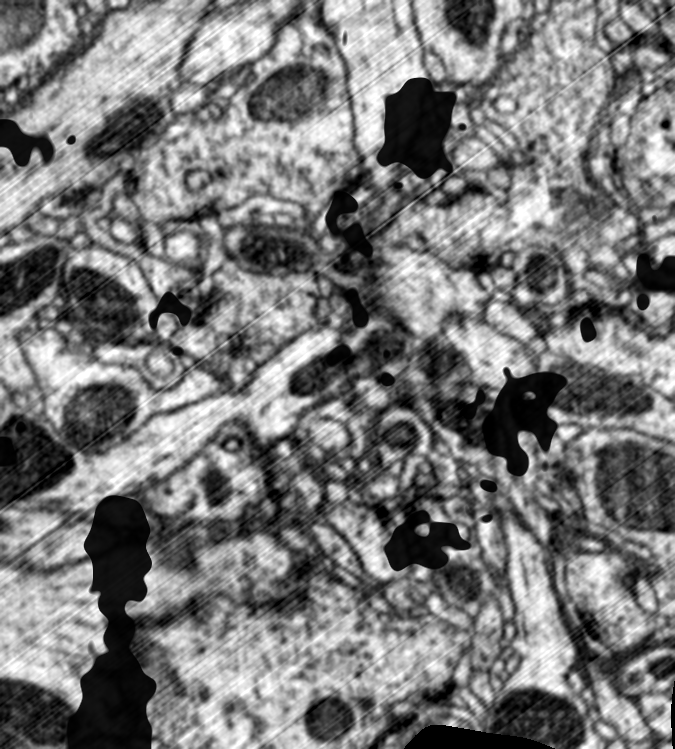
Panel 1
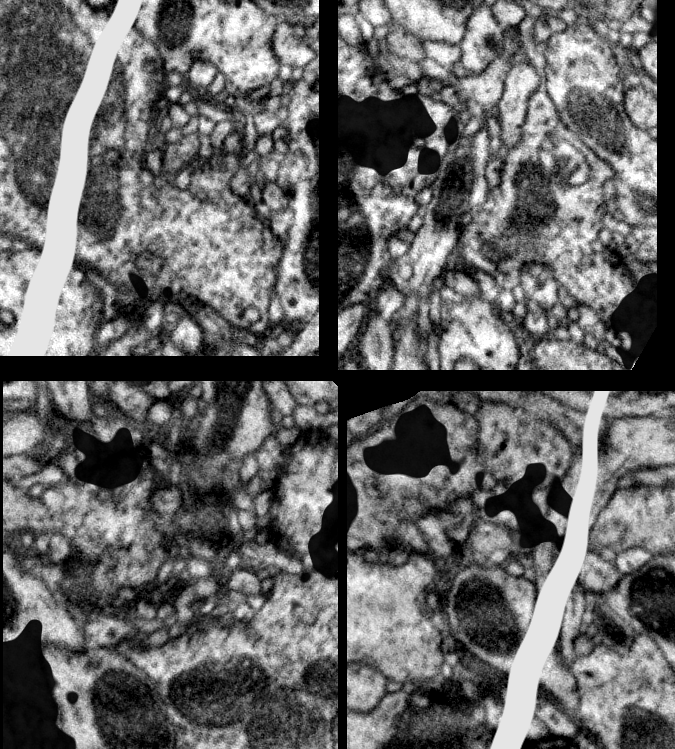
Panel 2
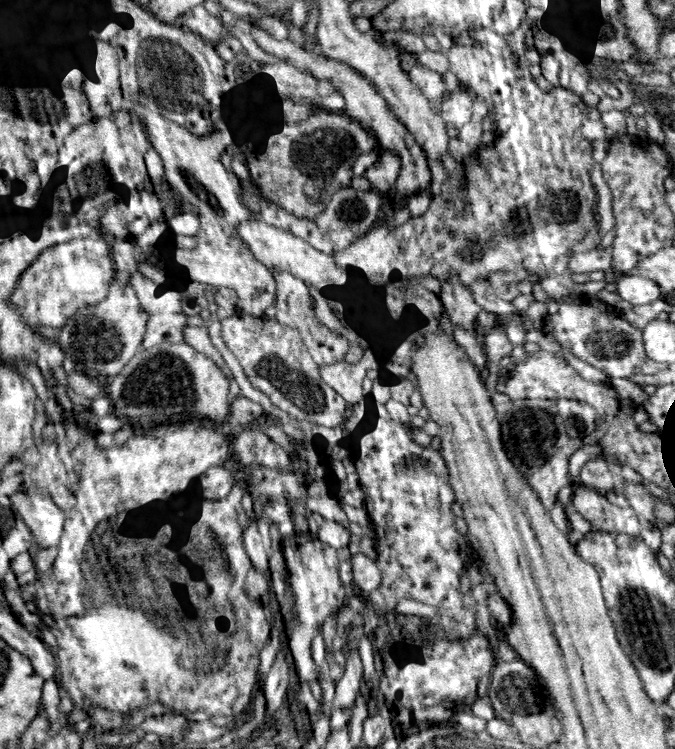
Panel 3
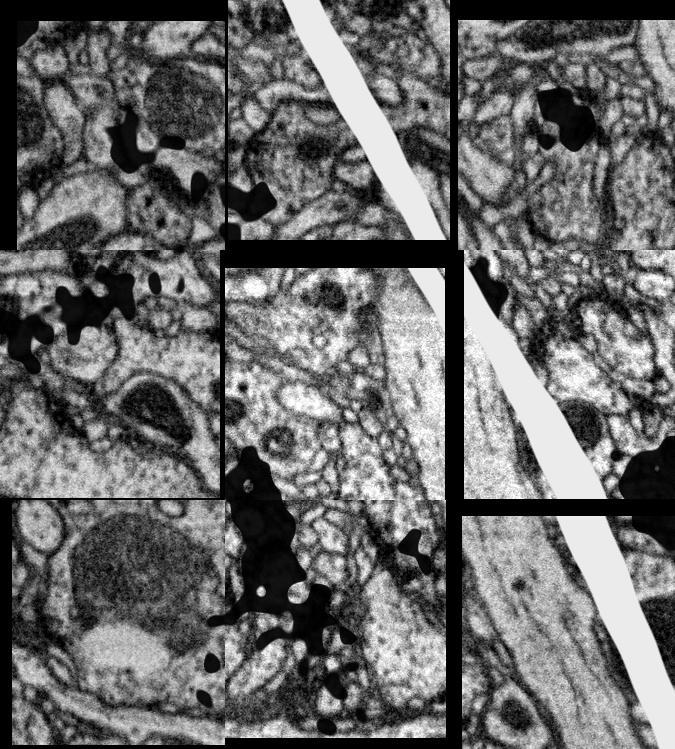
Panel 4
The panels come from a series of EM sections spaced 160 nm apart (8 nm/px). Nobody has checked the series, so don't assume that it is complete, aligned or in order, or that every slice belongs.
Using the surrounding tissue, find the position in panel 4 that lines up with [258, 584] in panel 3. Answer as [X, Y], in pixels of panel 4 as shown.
[236, 585]

